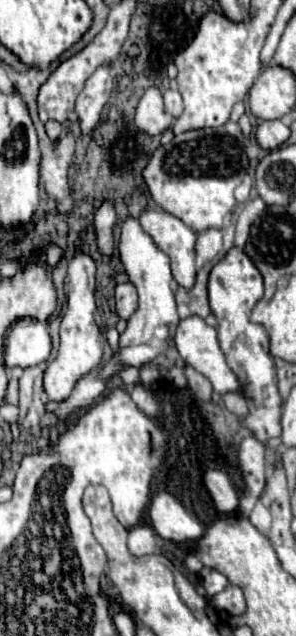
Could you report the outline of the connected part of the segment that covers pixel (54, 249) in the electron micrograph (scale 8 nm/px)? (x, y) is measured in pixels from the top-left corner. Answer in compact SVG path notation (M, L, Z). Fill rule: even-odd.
M47 243L47 245L43 245L41 249L47 253L47 263L49 263L49 267L51 267L51 269L57 267L57 263L59 263L59 259L61 259L61 255L63 255L65 249L61 249L61 247L55 245L55 243Z

